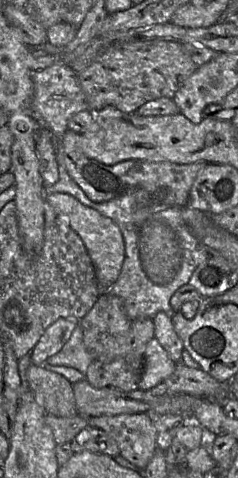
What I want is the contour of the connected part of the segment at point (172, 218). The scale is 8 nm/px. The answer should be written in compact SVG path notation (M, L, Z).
M58 164L58 168L59 179L55 184L45 187L45 198L51 193L69 194L83 205L113 220L123 235L125 258L122 270L118 280L106 292L123 299L127 314L132 319L153 319L160 311L172 314L171 297L181 286L189 283L196 268L209 257L184 222L183 207L152 204L142 189L106 202L94 202L72 179L64 165Z

